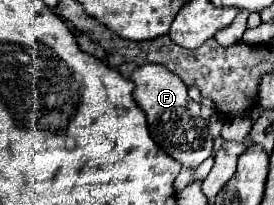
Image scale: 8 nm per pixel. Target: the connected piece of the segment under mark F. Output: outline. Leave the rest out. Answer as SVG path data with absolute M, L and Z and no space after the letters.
M147 64L139 66L133 72L131 80L135 82L133 98L145 112L149 132L159 148L163 148L183 166L199 166L205 158L213 154L213 138L207 130L207 120L201 118L199 104L189 100L187 86L173 72L169 72L161 64Z

